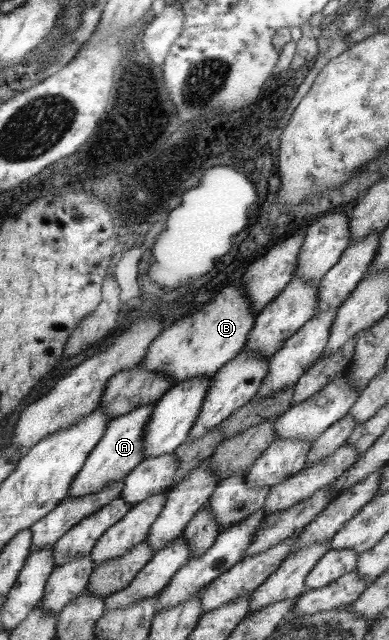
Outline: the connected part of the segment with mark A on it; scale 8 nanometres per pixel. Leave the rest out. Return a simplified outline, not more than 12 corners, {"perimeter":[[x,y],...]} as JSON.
{"perimeter":[[155,405],[108,421],[68,493],[97,493],[145,459]]}

